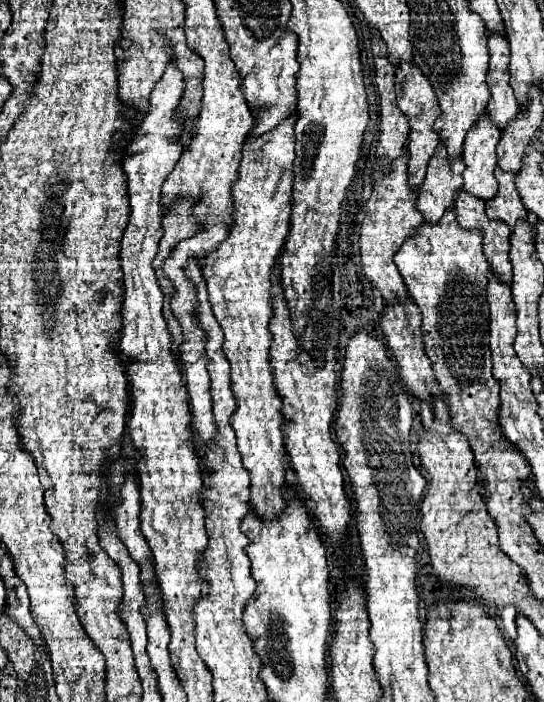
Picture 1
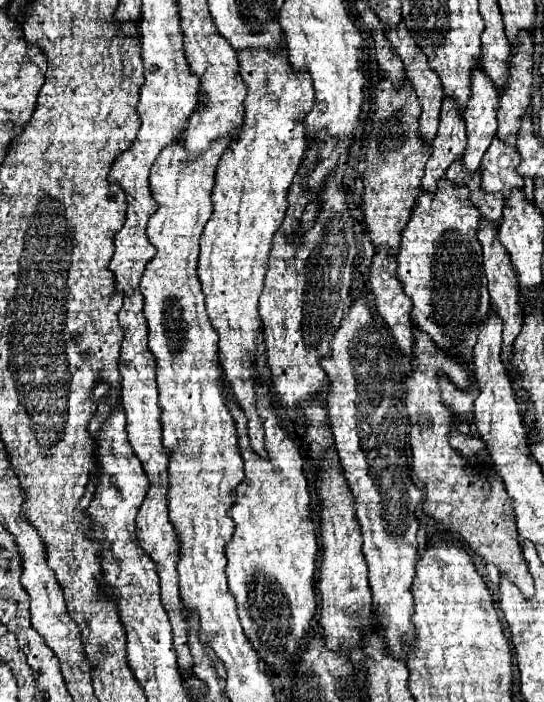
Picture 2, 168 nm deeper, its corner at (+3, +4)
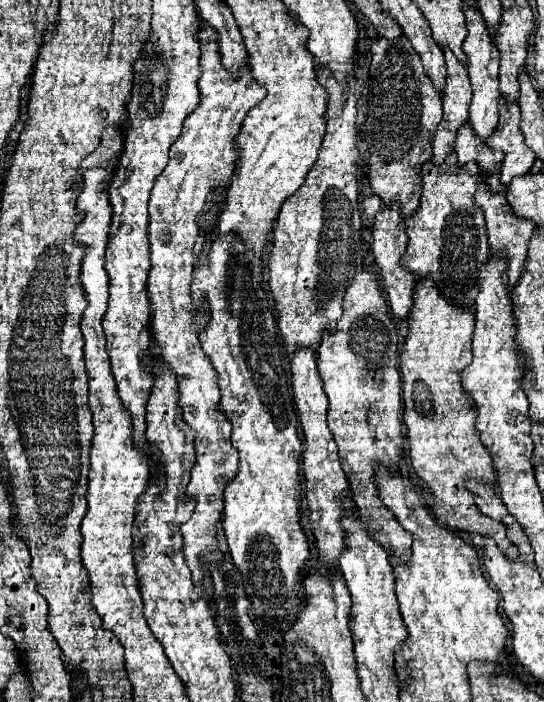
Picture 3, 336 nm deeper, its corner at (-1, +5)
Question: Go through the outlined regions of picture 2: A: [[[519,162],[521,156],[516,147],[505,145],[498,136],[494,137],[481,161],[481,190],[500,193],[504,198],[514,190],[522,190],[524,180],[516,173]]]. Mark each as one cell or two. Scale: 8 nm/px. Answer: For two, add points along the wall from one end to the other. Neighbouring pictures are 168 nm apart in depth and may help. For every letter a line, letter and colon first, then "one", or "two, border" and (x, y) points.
A: one

